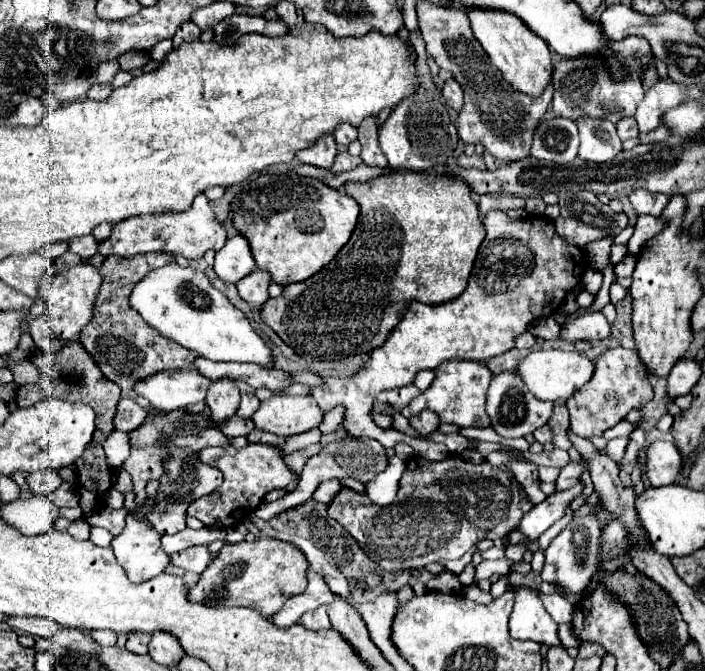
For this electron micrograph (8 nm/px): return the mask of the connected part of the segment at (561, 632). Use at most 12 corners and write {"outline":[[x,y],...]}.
{"outline":[[571,623],[558,625],[558,637],[565,648],[579,647]]}

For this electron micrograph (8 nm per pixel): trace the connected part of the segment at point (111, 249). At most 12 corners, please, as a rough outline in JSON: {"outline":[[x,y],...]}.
{"outline":[[204,194],[184,212],[112,226],[104,258],[220,250],[226,230]]}

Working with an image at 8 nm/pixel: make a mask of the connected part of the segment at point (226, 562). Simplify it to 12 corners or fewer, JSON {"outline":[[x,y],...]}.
{"outline":[[224,544],[188,598],[272,618],[308,586],[300,548]]}

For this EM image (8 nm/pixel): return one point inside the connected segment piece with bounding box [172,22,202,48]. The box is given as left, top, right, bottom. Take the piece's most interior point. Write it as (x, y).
(188, 32)

